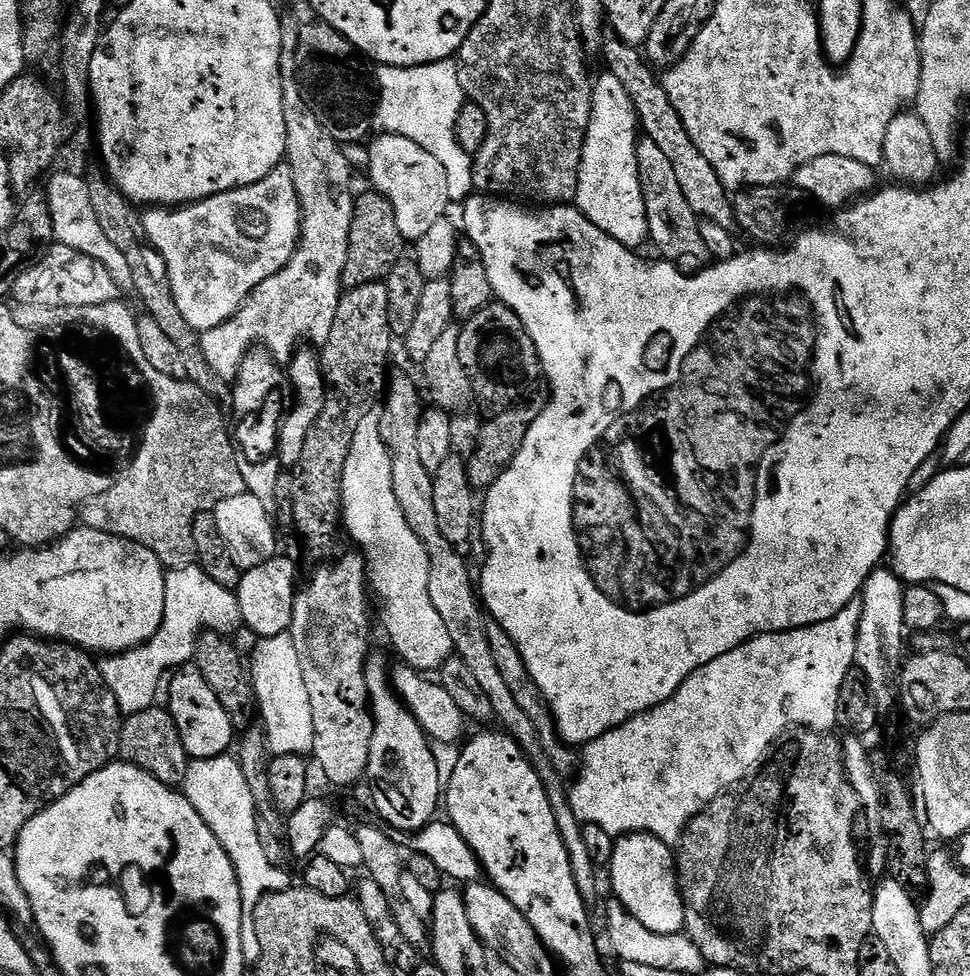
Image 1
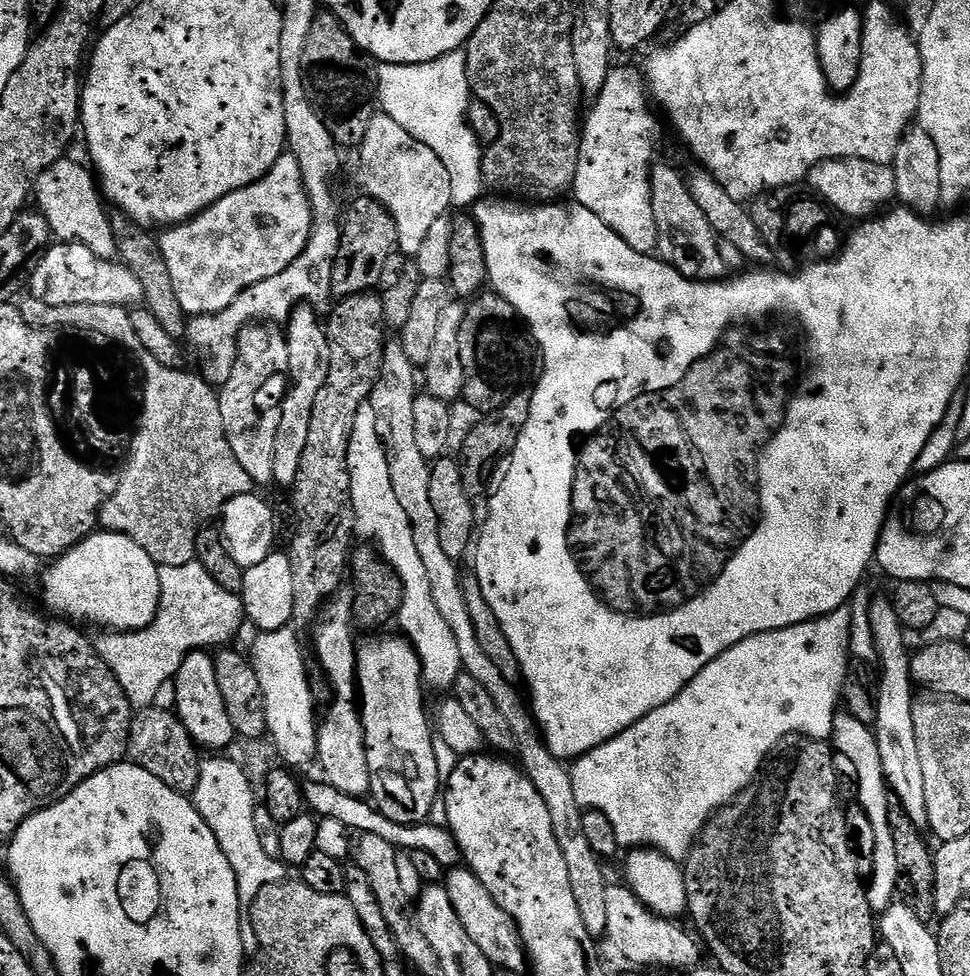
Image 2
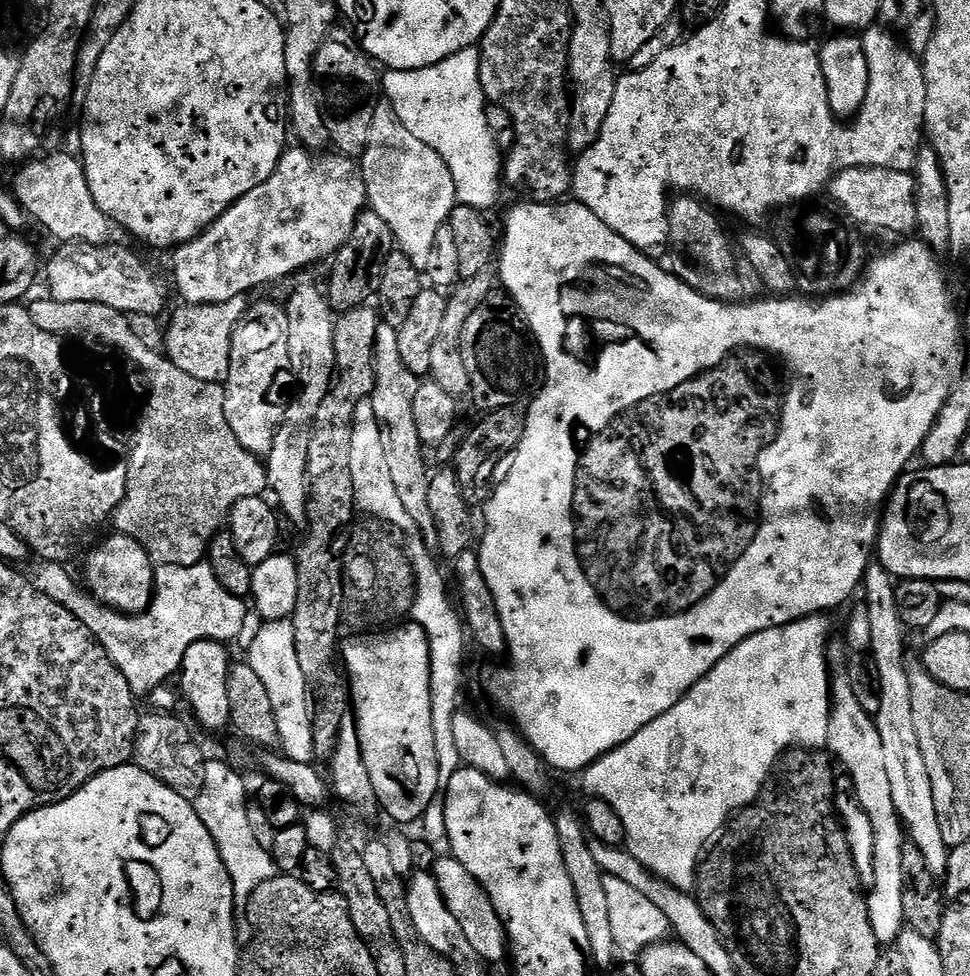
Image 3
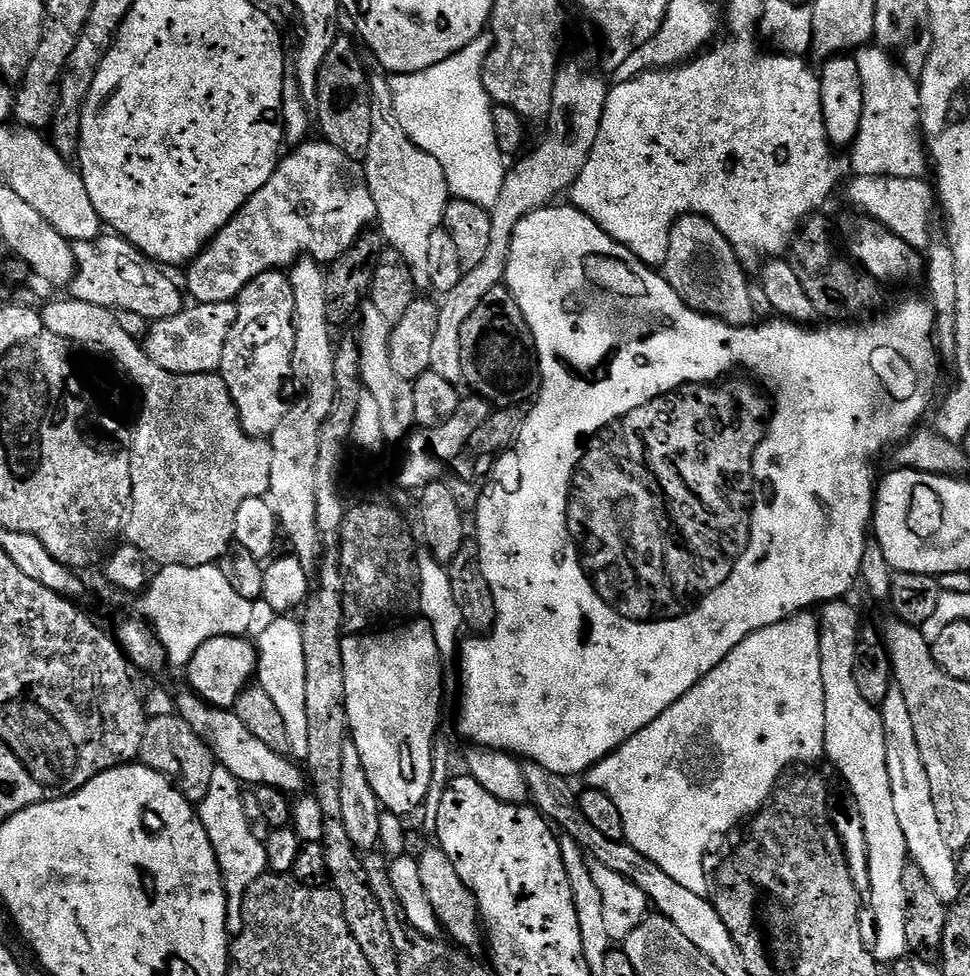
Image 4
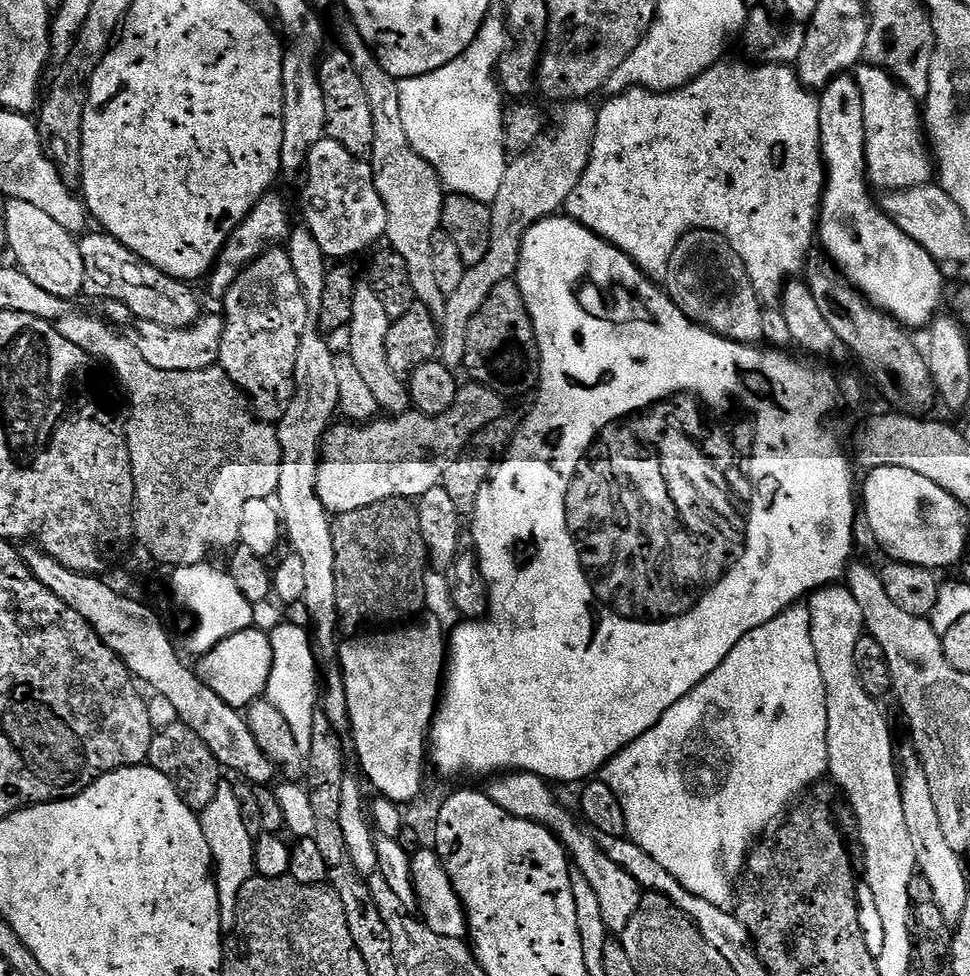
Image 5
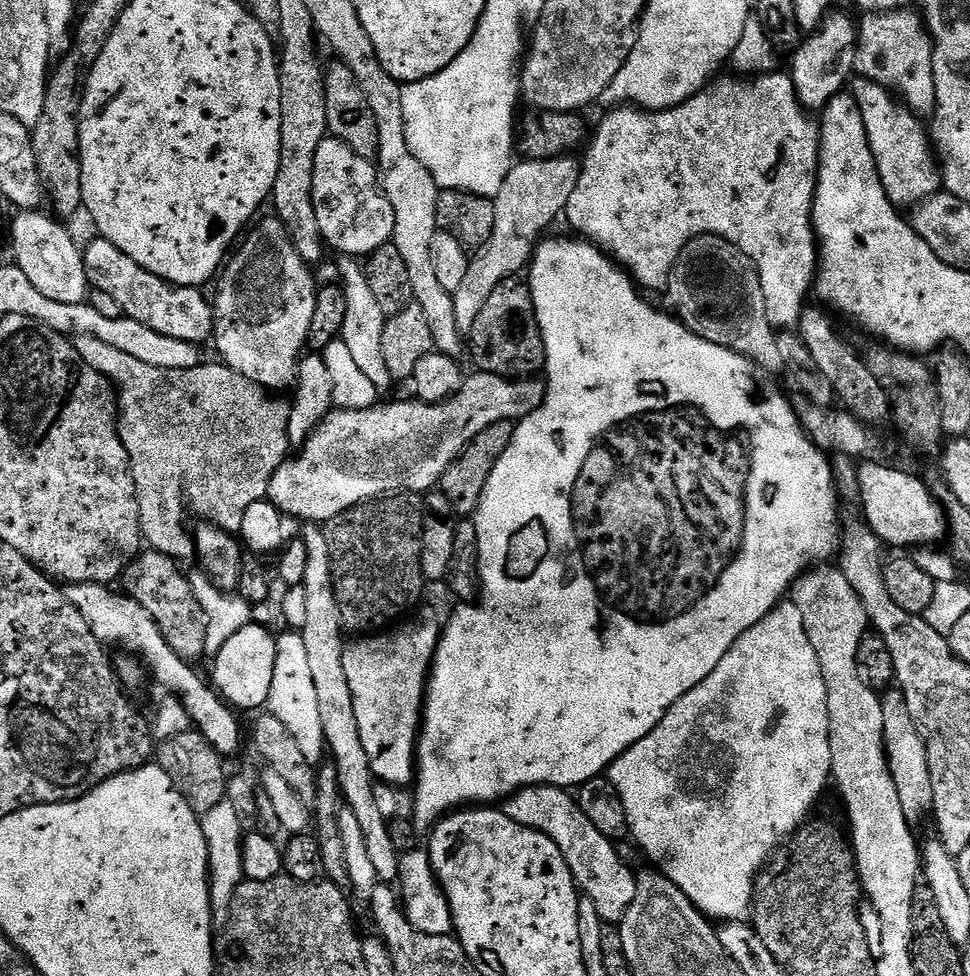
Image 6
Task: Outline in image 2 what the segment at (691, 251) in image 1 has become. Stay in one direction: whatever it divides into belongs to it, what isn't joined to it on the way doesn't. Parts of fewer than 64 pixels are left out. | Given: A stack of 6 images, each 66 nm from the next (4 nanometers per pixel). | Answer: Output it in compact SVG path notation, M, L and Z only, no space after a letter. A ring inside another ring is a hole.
M653 163L652 174L652 209L658 226L660 244L662 245L662 259L669 264L678 274L682 274L687 280L701 282L715 282L723 280L729 275L728 267L724 261L724 255L720 249L722 243L717 236L714 226L702 214L698 202L690 198L688 181L676 168L668 164Z

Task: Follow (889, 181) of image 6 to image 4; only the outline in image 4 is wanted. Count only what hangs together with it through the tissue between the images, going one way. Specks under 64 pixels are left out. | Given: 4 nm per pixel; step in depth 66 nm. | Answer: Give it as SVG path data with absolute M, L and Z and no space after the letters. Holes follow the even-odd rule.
M865 46L859 49L858 59L860 72L864 75L864 113L858 137L859 171L869 176L890 178L923 177L927 168L929 171L930 156L926 151L926 141L920 126L920 85L917 77L911 76L904 65L894 59L891 51L879 46Z

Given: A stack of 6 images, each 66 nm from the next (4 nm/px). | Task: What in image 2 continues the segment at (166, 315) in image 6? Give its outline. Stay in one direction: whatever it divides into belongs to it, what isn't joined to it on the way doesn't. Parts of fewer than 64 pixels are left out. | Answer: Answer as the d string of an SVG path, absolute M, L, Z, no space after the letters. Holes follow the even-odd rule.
M56 242L34 270L30 285L33 300L45 300L50 306L122 306L131 309L145 303L142 282L129 268L116 260L98 258L94 250L81 244Z

